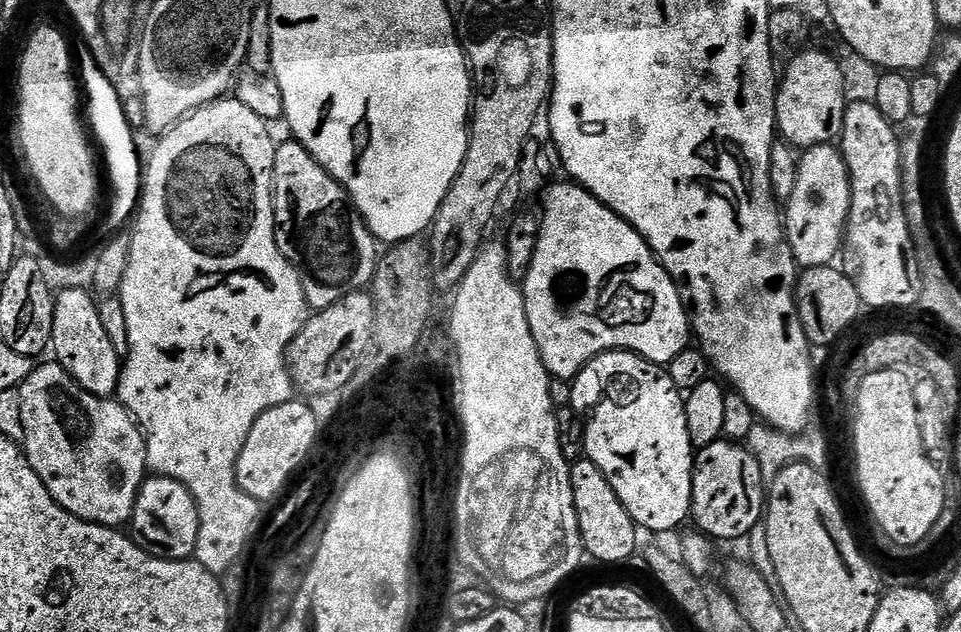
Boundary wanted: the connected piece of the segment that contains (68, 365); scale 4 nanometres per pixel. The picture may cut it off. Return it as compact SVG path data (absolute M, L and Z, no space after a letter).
M81 288L62 289L55 293L54 299L56 305L50 352L56 355L53 356L55 363L62 365L82 390L95 396L115 397L120 387L122 357L114 350L102 326L102 318L98 318L100 306L93 293Z

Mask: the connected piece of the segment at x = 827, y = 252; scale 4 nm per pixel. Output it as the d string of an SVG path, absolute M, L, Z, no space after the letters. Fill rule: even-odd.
M832 144L807 149L803 156L799 161L799 176L793 197L786 205L786 235L793 250L808 248L813 240L816 252L810 253L805 260L803 257L803 267L823 268L831 265L841 251L842 233L848 220L851 178L843 156Z

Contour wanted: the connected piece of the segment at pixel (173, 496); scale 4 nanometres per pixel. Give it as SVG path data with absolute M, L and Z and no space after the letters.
M149 475L138 490L130 521L130 535L145 554L163 560L190 560L196 555L198 526L202 522L201 505L194 502L190 490L169 476Z

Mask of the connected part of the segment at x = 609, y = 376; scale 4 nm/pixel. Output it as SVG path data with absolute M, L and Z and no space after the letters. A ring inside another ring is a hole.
M617 350L596 356L571 381L571 408L584 419L584 456L606 474L606 482L626 506L626 514L637 529L648 532L672 532L692 515L692 470L694 449L690 430L686 430L684 396L674 386L667 371L633 352Z

